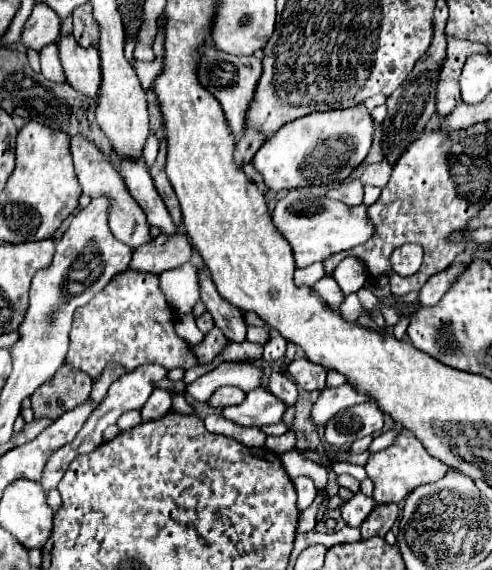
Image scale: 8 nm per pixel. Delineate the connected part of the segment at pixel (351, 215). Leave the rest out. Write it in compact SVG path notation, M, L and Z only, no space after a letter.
M293 189L281 201L277 201L277 207L273 211L273 223L293 247L297 267L307 267L315 261L325 261L335 253L349 251L365 243L375 233L365 203L349 207L329 197L315 197L303 189Z

